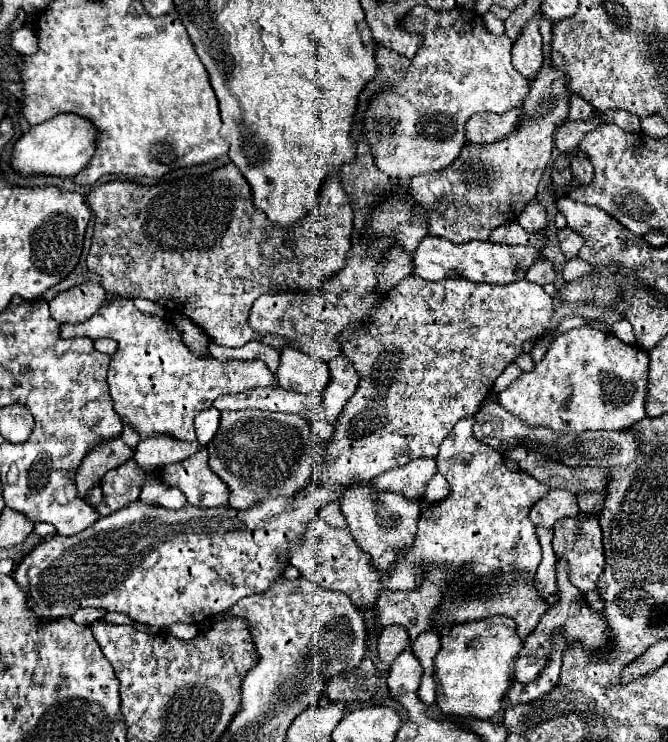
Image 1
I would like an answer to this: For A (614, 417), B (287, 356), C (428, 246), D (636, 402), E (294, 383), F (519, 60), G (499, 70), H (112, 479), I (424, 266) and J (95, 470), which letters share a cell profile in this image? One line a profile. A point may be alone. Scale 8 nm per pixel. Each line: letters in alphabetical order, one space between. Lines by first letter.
A D
B E
C I
F
G
H
J

